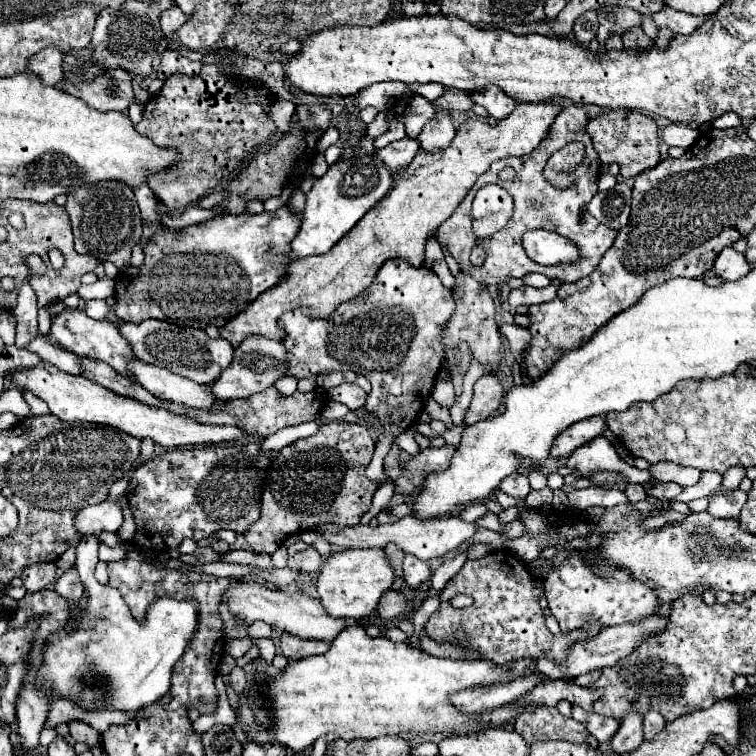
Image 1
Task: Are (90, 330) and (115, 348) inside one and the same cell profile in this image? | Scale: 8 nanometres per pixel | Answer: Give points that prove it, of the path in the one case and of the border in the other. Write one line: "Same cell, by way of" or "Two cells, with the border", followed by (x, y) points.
Same cell, by way of (115, 344)

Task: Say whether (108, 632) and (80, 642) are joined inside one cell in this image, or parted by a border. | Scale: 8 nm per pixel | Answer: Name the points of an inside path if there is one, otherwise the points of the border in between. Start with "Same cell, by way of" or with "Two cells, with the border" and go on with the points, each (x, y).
Same cell, by way of (96, 636)

